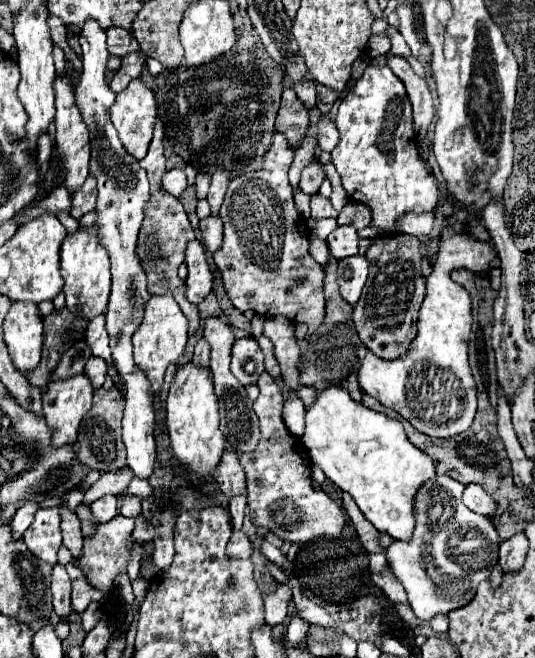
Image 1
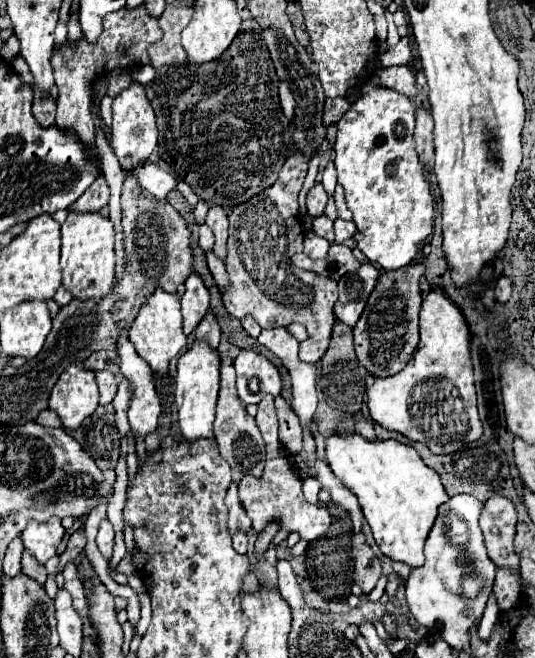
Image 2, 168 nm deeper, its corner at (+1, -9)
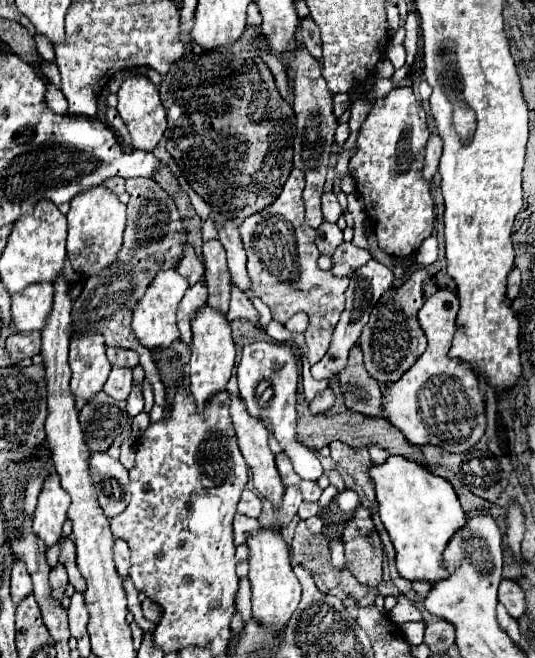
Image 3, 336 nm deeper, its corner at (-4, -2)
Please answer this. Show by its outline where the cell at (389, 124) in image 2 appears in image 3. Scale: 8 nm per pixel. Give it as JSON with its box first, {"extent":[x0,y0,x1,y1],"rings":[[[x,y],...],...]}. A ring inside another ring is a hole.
{"extent":[348,88,434,258],"rings":[[[394,88],[390,94],[372,102],[368,116],[358,130],[356,152],[348,162],[356,190],[364,200],[366,214],[374,222],[378,246],[394,258],[416,254],[422,240],[434,230],[434,198],[428,180],[422,176],[428,134],[426,112],[412,88]]]}

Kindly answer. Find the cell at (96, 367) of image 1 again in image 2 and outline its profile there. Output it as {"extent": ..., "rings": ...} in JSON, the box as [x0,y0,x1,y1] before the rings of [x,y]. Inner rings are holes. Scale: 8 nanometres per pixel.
{"extent":[95,371,117,405],"rings":[[[97,371],[95,373],[97,377],[97,385],[99,385],[99,391],[101,391],[101,405],[109,405],[113,401],[113,397],[117,395],[117,377],[109,371]]]}

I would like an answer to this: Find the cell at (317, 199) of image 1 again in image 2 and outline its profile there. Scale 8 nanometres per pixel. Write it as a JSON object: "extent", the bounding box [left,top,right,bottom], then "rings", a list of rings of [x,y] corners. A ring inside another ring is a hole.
{"extent":[313,217,335,243],"rings":[[[317,217],[317,219],[313,219],[313,231],[319,235],[319,237],[323,237],[323,239],[327,239],[329,243],[333,243],[335,241],[335,233],[333,233],[333,221],[329,219],[329,217]]]}

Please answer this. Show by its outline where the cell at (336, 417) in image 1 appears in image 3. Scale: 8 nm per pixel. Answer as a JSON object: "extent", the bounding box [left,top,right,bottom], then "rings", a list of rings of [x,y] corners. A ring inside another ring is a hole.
{"extent":[368,456,466,582],"rings":[[[388,456],[382,464],[370,464],[368,474],[374,484],[380,520],[396,550],[396,568],[400,576],[428,582],[448,576],[440,564],[440,556],[452,532],[462,528],[466,518],[452,484],[432,474],[424,464],[404,456]]]}

